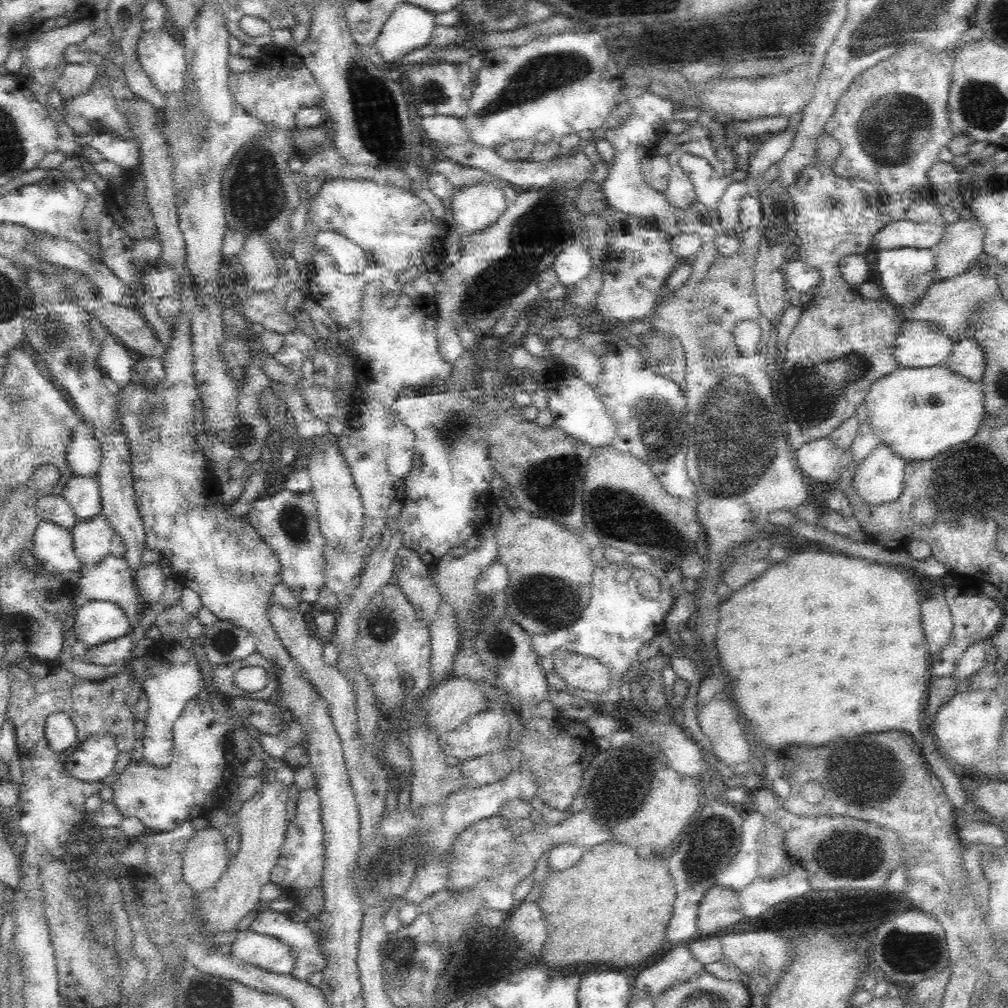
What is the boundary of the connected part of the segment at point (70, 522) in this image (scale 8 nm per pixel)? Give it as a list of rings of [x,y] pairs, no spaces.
[[[50,493],[38,497],[35,509],[40,521],[52,522],[69,531],[78,522],[70,505],[61,495],[55,496]]]

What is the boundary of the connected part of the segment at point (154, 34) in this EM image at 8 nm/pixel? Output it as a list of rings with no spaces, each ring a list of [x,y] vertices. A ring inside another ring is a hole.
[[[165,27],[140,34],[137,57],[157,92],[181,96],[186,85],[185,48]]]

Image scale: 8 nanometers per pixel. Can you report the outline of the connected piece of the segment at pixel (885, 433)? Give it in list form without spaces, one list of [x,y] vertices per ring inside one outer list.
[[[945,366],[903,368],[876,380],[864,400],[867,423],[884,446],[906,460],[930,460],[944,450],[968,442],[985,416],[980,382],[967,380]]]

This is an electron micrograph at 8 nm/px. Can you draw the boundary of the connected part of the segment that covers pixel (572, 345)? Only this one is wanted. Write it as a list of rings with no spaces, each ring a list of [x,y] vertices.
[[[556,336],[545,342],[548,347],[550,359],[559,358],[564,365],[573,366],[576,375],[593,389],[600,386],[602,365],[600,357],[585,350],[584,346],[576,340],[568,340],[562,336]]]

